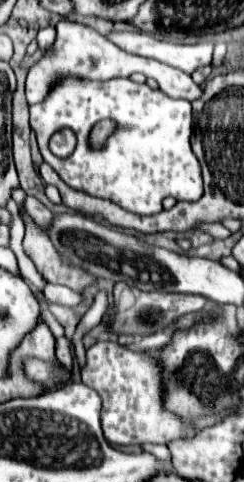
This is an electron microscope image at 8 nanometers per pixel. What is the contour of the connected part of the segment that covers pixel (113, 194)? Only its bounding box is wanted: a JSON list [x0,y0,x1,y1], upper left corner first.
[31,78,203,216]

